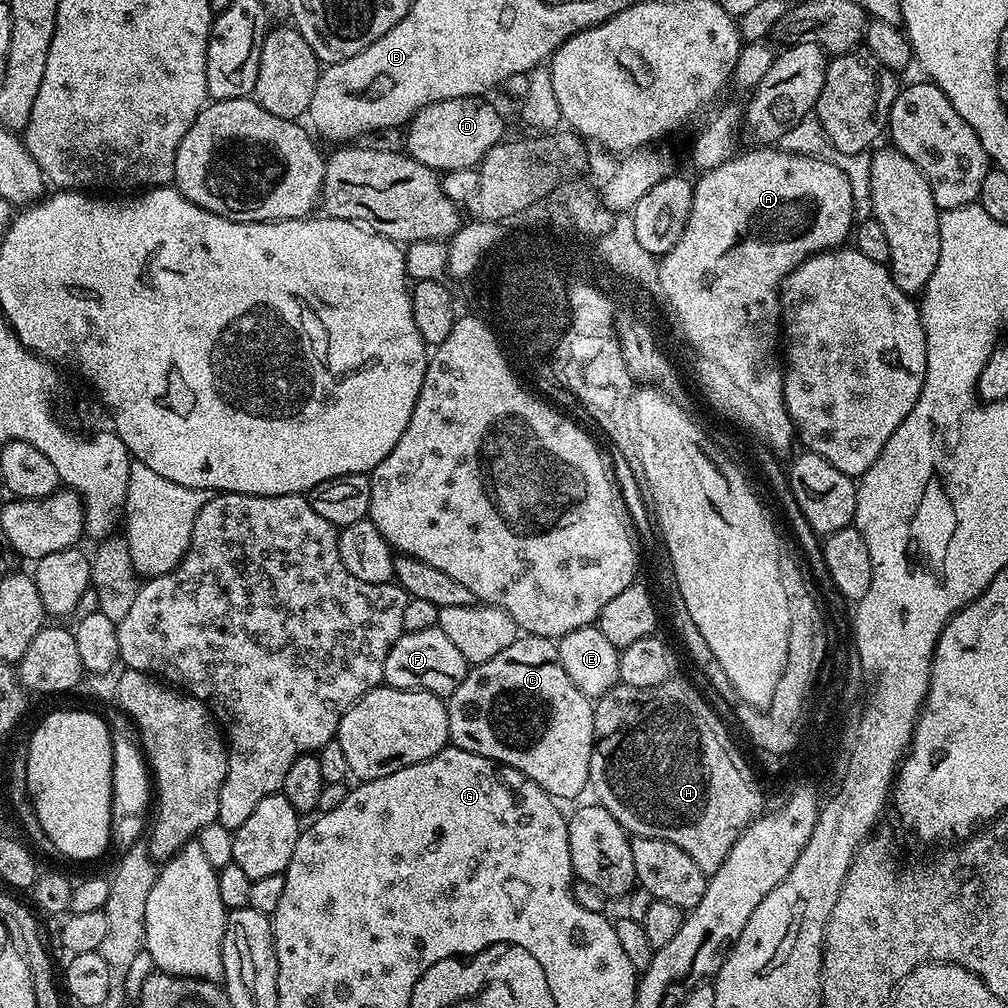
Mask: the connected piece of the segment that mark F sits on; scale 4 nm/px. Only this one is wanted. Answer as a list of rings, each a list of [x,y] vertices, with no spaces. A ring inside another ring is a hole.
[[[439,626],[426,630],[401,632],[400,637],[390,646],[390,654],[386,654],[383,683],[390,688],[405,688],[411,692],[429,692],[441,698],[447,698],[458,690],[458,686],[466,678],[470,665],[458,651],[458,646],[442,634]]]

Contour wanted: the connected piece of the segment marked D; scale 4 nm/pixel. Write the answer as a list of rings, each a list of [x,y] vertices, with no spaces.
[[[463,96],[457,100],[443,100],[428,104],[413,116],[406,125],[406,152],[418,162],[435,168],[437,173],[443,174],[450,170],[462,170],[463,168],[476,168],[480,161],[495,144],[505,139],[504,120],[496,113],[492,104],[487,104],[487,99],[478,96]]]

